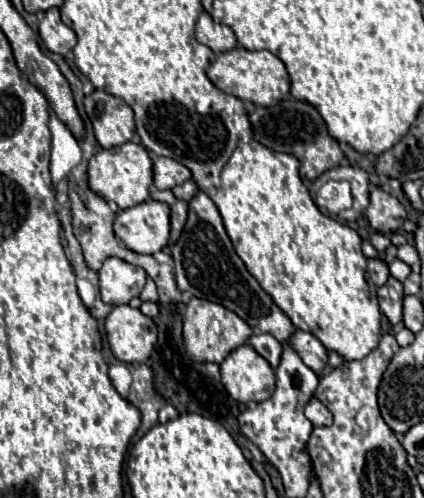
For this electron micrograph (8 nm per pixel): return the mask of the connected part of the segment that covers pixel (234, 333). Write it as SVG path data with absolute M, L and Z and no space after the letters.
M192 298L186 304L182 324L184 324L186 352L196 362L218 362L220 364L234 348L242 346L252 336L252 328L232 310L224 308L222 304L200 300L200 298Z

